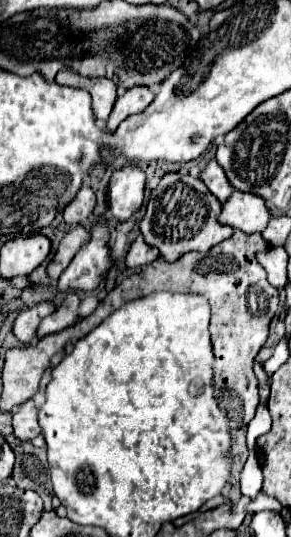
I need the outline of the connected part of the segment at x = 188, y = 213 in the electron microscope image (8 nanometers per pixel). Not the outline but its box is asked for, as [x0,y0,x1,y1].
[139,171,233,261]

